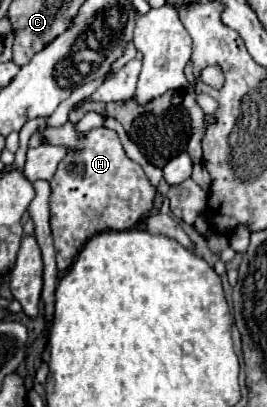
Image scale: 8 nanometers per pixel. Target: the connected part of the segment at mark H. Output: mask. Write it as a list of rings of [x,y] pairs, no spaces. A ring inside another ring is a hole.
[[[66,123],[64,127],[44,131],[44,137],[48,143],[70,145],[78,149],[58,165],[58,171],[50,181],[50,227],[58,271],[64,273],[70,269],[74,257],[90,237],[110,229],[132,229],[140,219],[144,219],[154,205],[156,187],[148,181],[144,169],[126,157],[116,131],[112,129],[94,129],[82,141],[78,141],[74,125]]]

